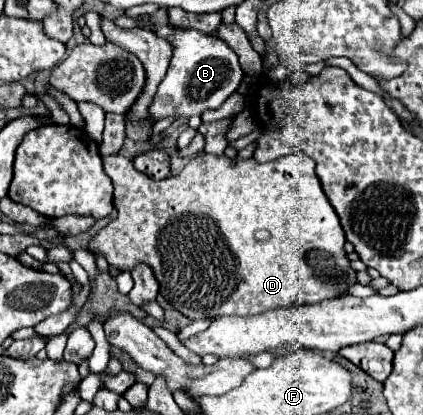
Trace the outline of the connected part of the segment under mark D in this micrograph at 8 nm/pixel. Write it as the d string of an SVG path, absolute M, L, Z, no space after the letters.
M121 153L103 157L103 165L105 165L105 173L111 177L113 187L115 187L113 197L115 197L115 207L119 211L119 217L95 235L95 239L89 245L89 251L95 251L95 249L101 251L107 257L109 265L115 265L117 269L123 269L123 271L129 271L139 261L147 263L155 271L155 277L161 285L161 289L159 289L161 295L189 319L205 319L205 317L221 317L221 315L249 317L249 315L257 315L257 313L277 309L277 307L283 307L289 303L299 303L299 301L311 305L311 303L319 303L319 301L325 301L331 297L345 295L347 287L351 283L355 283L355 271L351 267L347 267L349 261L347 261L347 253L343 249L345 233L341 229L339 217L335 215L327 195L321 189L319 177L315 173L315 161L305 153L291 153L291 155L279 157L279 159L273 159L267 163L257 163L253 157L251 159L239 159L239 157L229 159L225 155L199 153L185 165L185 169L179 175L167 177L163 181L145 177L143 173L139 173L133 167L133 159L129 159Z

